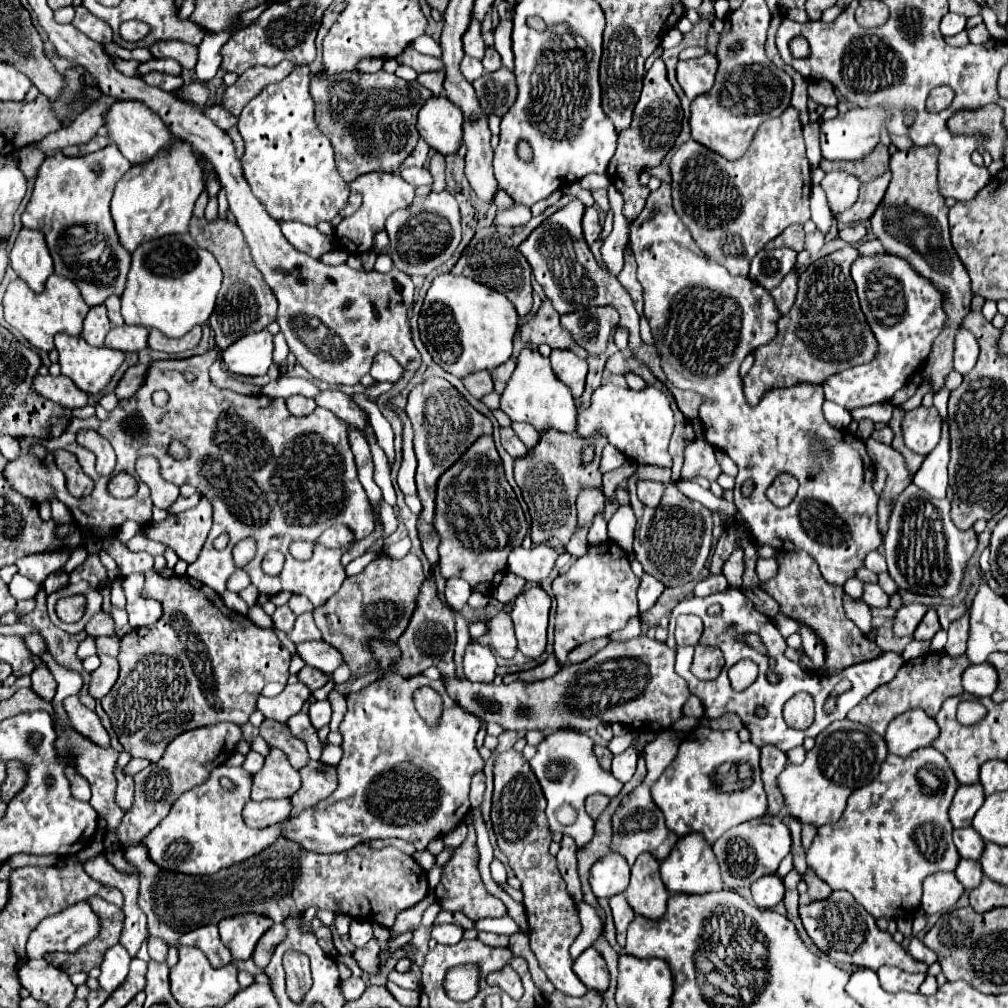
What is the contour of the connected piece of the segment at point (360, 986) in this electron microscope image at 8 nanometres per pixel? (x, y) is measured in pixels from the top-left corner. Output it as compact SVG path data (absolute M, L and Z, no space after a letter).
M349 977L347 981L343 981L343 993L345 993L345 999L347 999L347 1001L359 999L359 997L363 995L363 991L365 991L363 979L359 979L359 977Z

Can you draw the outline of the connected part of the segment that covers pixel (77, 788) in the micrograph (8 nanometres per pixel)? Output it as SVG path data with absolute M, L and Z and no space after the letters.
M71 767L65 769L65 775L67 775L69 783L71 783L73 797L75 797L75 799L81 799L81 801L89 801L89 799L91 799L91 791L89 791L89 783L87 783L87 779L81 777L81 775L77 775Z

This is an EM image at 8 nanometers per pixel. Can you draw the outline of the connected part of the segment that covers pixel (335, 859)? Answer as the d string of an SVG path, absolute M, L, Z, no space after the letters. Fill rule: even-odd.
M281 837L257 857L205 877L165 871L149 857L127 857L127 861L141 873L139 905L147 915L149 933L163 939L169 947L179 947L179 937L187 931L247 911L283 923L289 915L303 915L309 907L317 907L393 927L395 917L419 903L429 891L427 873L413 857L395 847L377 851L369 845L357 845L343 853L323 855L309 853L291 839Z

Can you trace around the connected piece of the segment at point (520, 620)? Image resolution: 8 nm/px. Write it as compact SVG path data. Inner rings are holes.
M541 587L525 589L513 603L511 619L519 641L519 651L525 657L537 659L547 643L547 615L551 597Z

